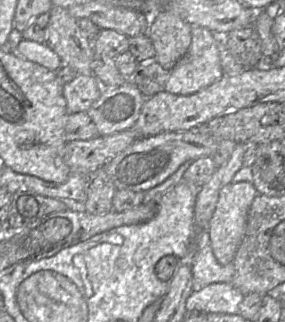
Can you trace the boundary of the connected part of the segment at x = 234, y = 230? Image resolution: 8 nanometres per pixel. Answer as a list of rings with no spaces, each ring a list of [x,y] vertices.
[[[231,182],[220,190],[208,225],[213,255],[220,264],[233,261],[244,236],[249,208],[257,194],[251,182]]]

